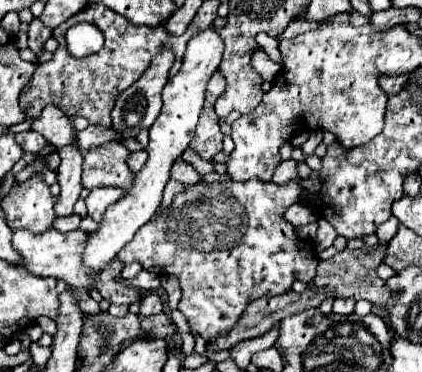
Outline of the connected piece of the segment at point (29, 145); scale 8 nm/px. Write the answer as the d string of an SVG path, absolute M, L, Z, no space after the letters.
M34 131L18 133L18 135L16 135L16 143L22 147L22 151L24 151L24 153L32 153L32 155L40 153L40 151L48 145L48 141L46 141L42 135L34 133Z

